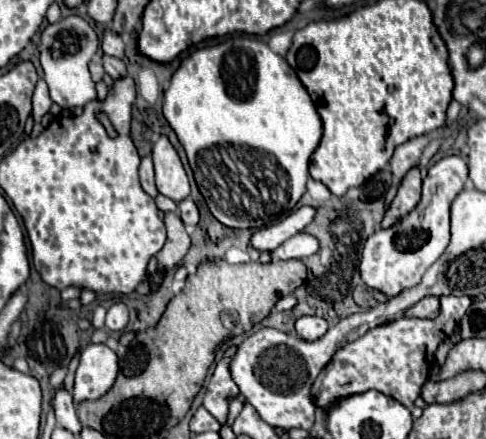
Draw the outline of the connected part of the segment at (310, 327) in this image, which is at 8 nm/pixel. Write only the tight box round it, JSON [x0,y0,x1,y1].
[296,317,328,341]

